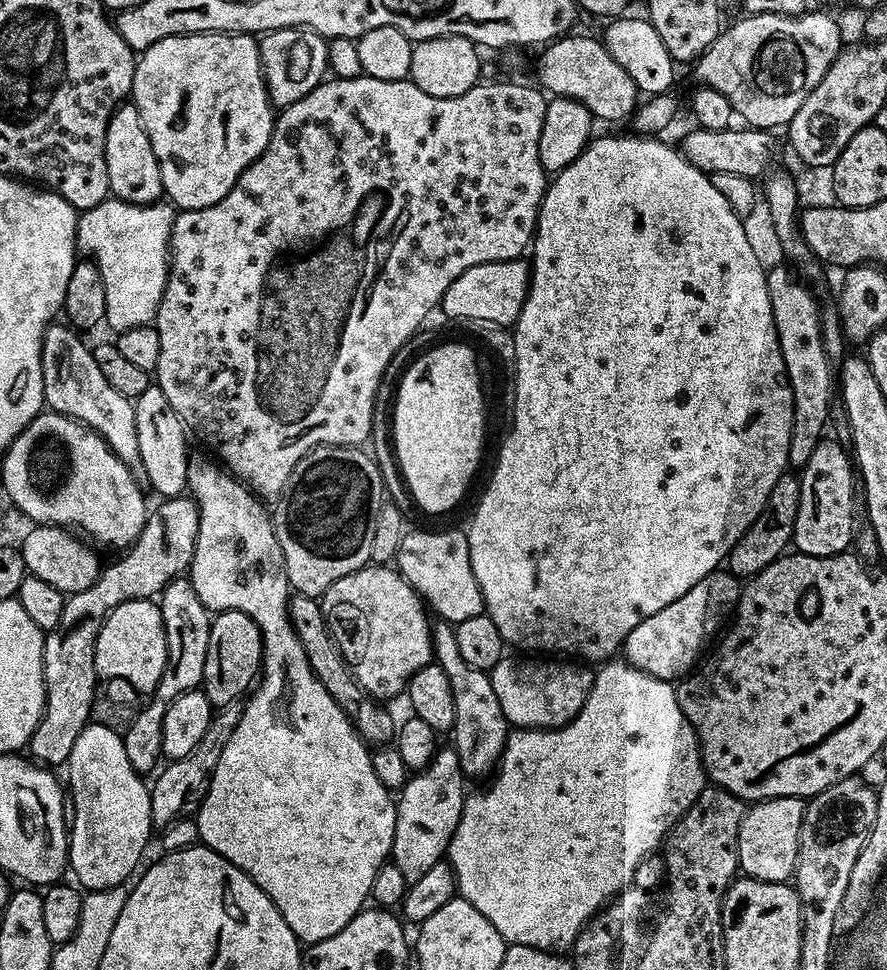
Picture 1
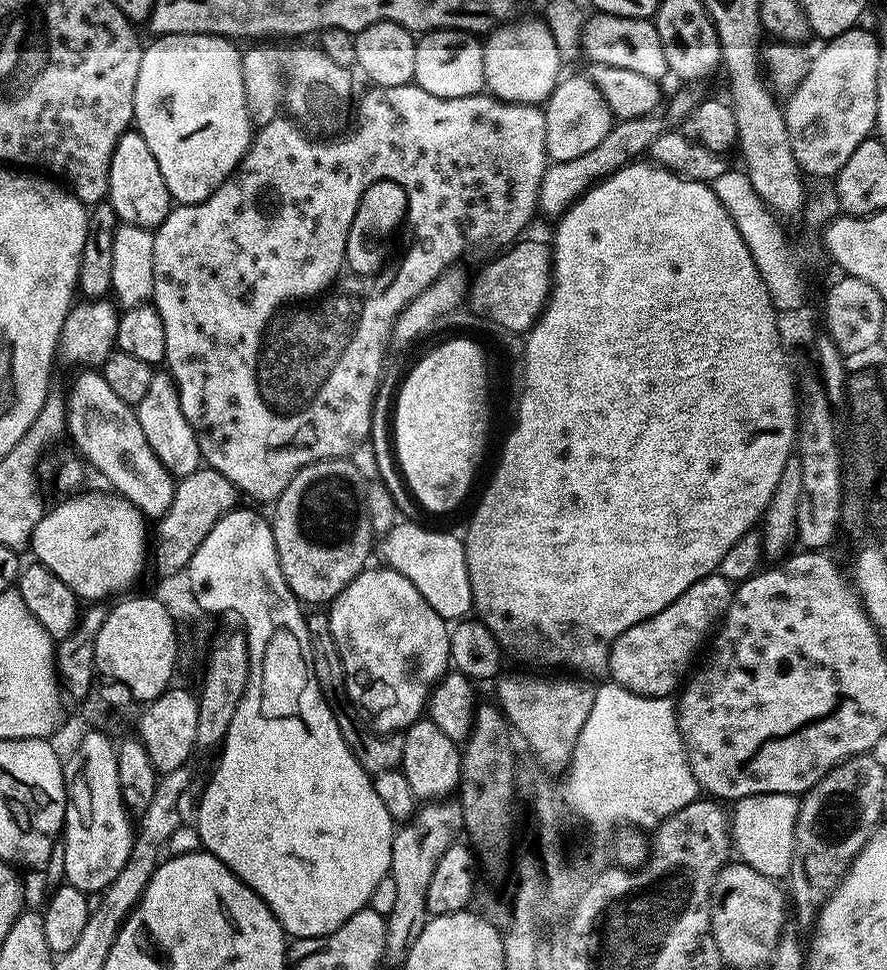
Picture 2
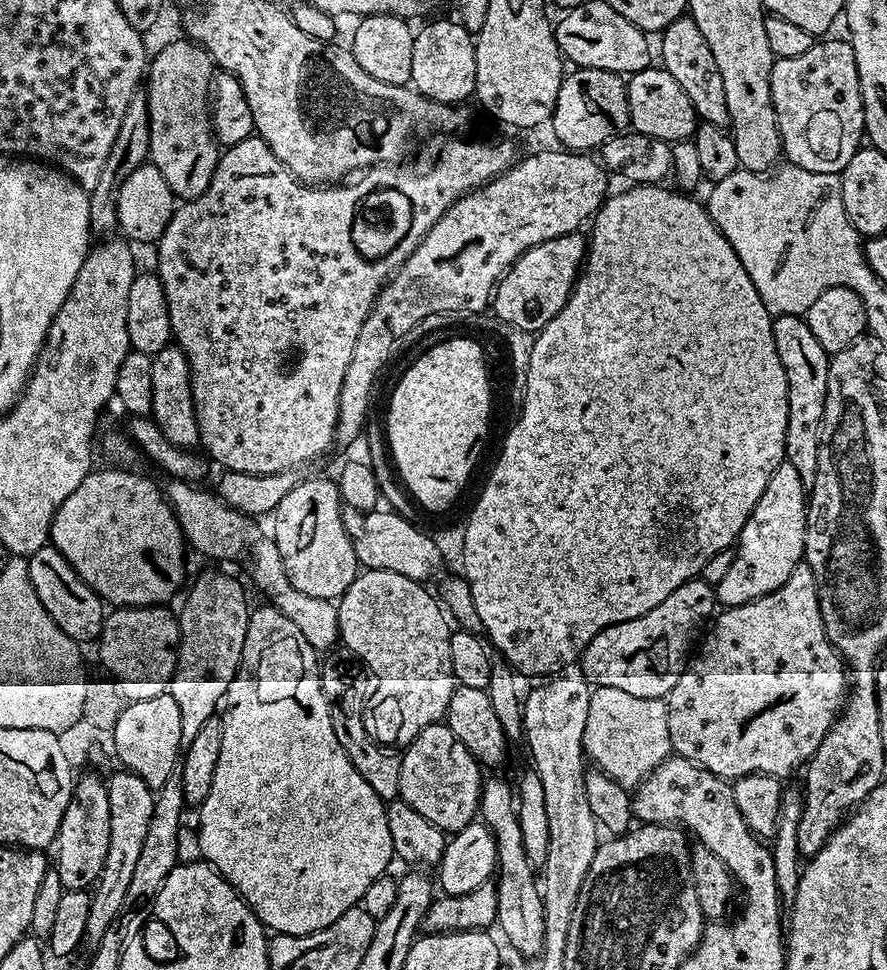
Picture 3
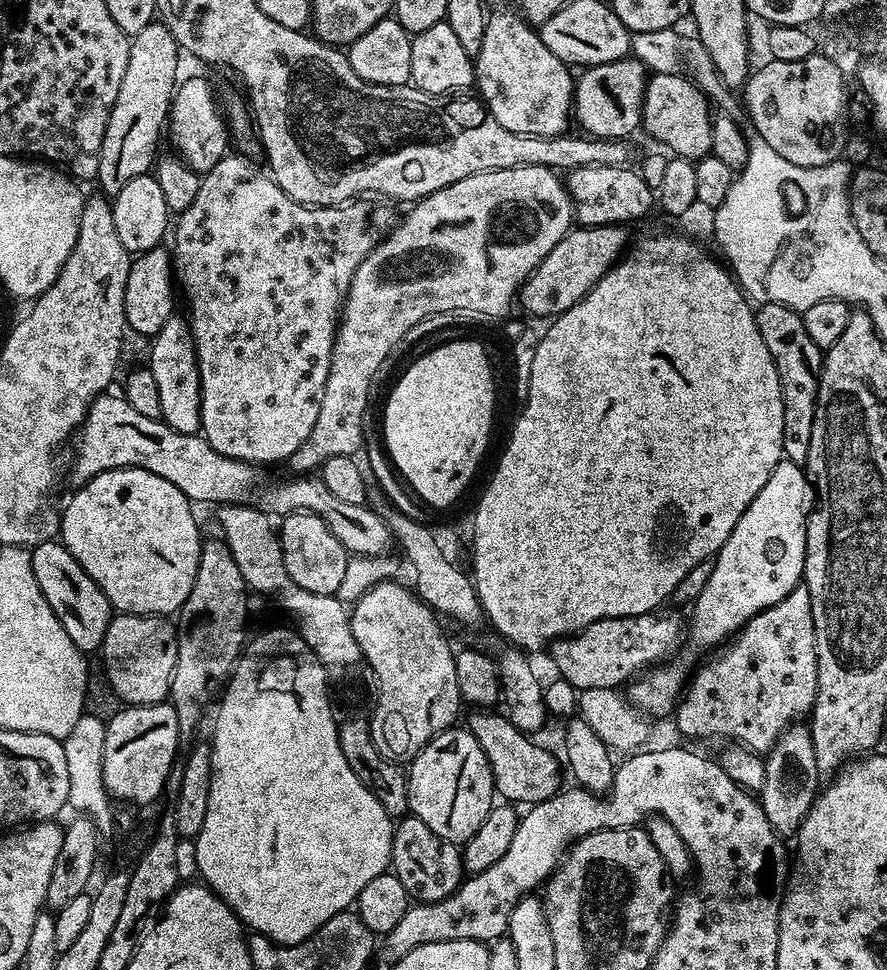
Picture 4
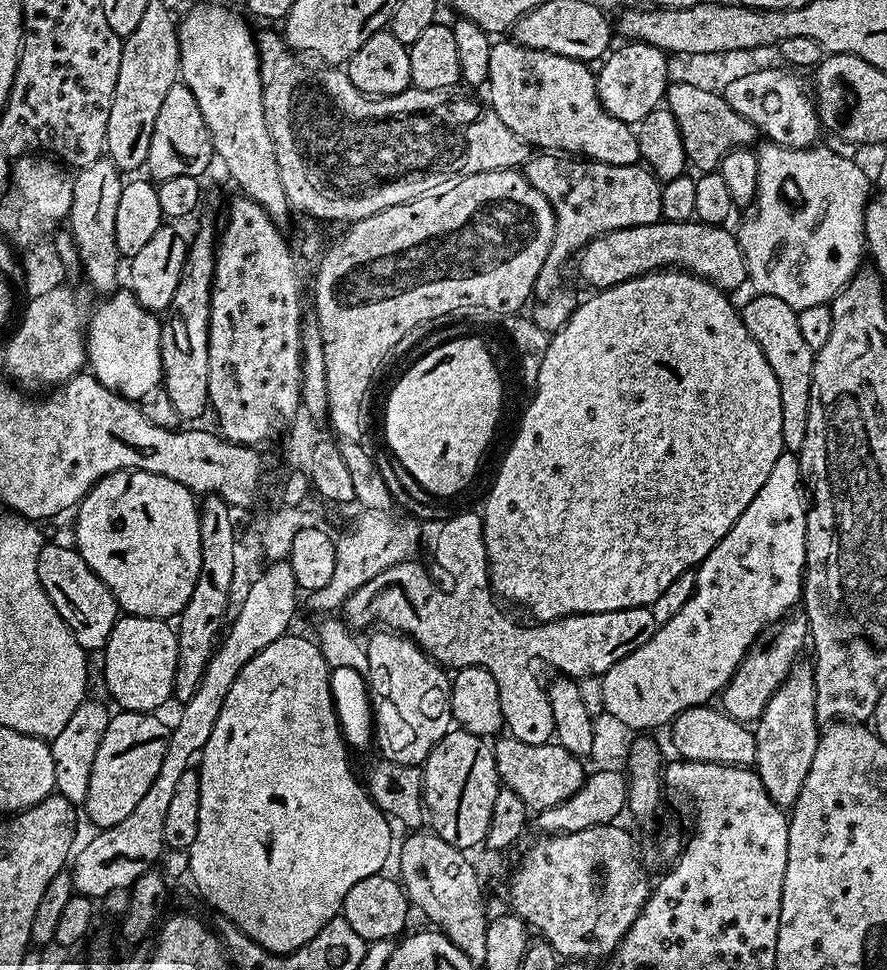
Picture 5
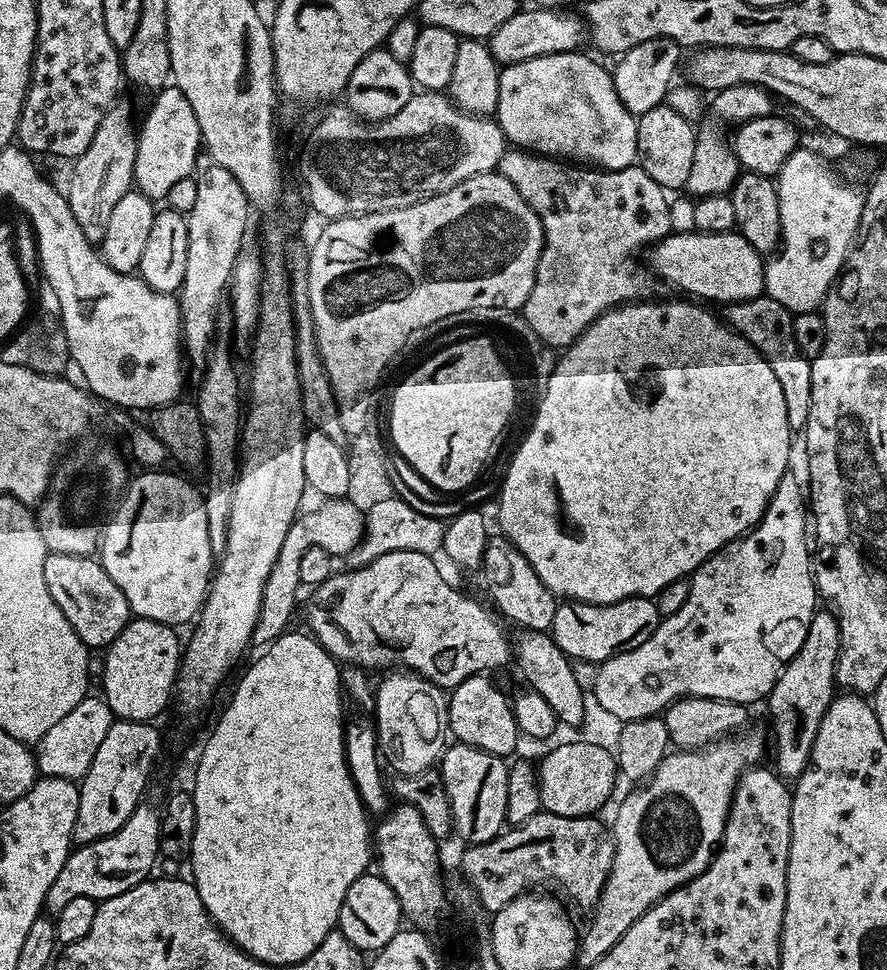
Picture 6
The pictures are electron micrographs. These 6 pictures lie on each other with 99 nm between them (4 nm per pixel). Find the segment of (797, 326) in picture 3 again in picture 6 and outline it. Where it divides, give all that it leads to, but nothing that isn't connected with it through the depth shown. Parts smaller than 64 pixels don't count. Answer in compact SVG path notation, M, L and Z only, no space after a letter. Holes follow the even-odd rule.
M767 295L755 296L752 300L739 300L737 304L727 305L723 311L722 316L728 327L750 341L768 363L770 370L774 370L774 378L778 378L778 386L782 386L782 399L786 401L788 425L793 430L803 430L810 418L812 360L803 356L798 350L798 342L794 342L793 313Z

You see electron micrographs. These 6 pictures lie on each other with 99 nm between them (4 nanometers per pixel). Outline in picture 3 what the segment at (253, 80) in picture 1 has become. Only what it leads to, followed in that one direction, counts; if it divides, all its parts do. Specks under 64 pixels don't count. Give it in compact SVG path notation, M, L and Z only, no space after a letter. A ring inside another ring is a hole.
M179 38L168 44L160 53L153 55L146 72L146 99L148 102L148 125L150 126L150 163L166 178L173 197L181 201L198 198L210 186L210 178L216 169L218 140L212 131L210 119L210 89L214 75L214 65L208 51L187 38Z

